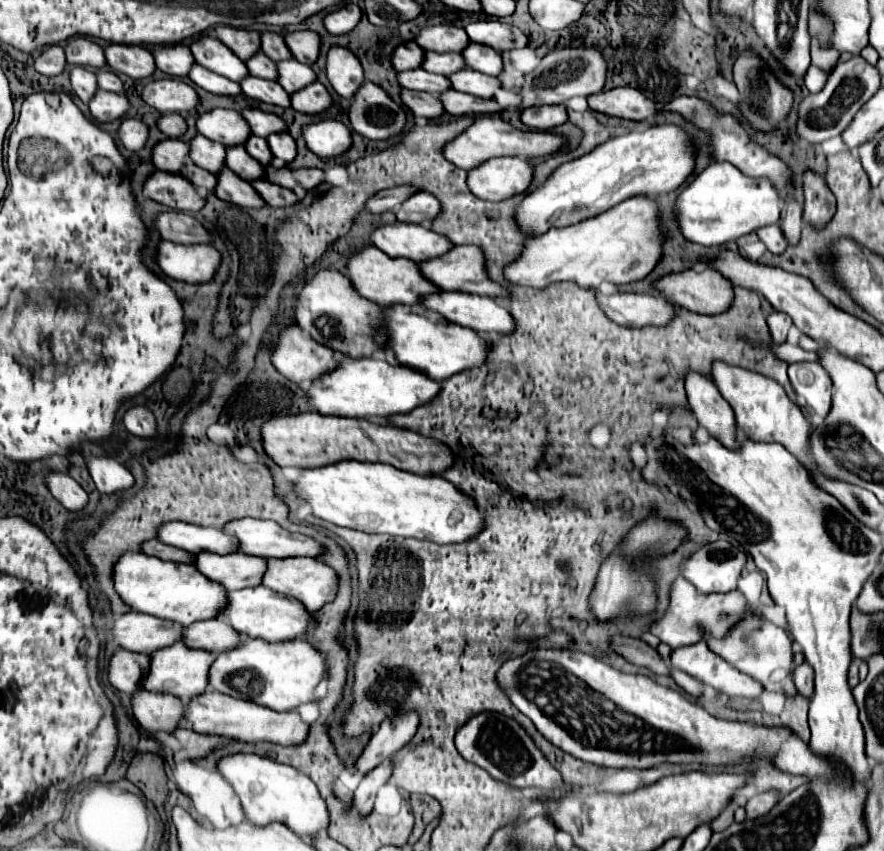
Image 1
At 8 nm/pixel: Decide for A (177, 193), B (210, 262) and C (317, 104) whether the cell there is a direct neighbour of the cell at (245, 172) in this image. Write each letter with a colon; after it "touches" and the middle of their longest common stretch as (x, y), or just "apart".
A: apart
B: apart
C: apart

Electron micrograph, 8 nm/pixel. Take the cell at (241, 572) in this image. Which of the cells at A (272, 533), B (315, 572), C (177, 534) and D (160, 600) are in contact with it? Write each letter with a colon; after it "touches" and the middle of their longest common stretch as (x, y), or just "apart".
A: touches (252, 555)
B: touches (263, 571)
C: touches (215, 551)
D: touches (209, 577)

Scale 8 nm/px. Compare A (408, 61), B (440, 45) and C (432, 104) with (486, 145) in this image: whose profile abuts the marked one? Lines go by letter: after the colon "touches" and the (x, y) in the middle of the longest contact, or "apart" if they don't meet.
A: apart
B: apart
C: apart

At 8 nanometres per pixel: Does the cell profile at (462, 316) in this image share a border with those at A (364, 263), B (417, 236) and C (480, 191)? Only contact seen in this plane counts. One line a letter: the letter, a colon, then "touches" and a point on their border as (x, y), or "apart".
A: touches (425, 295)
B: apart
C: apart

